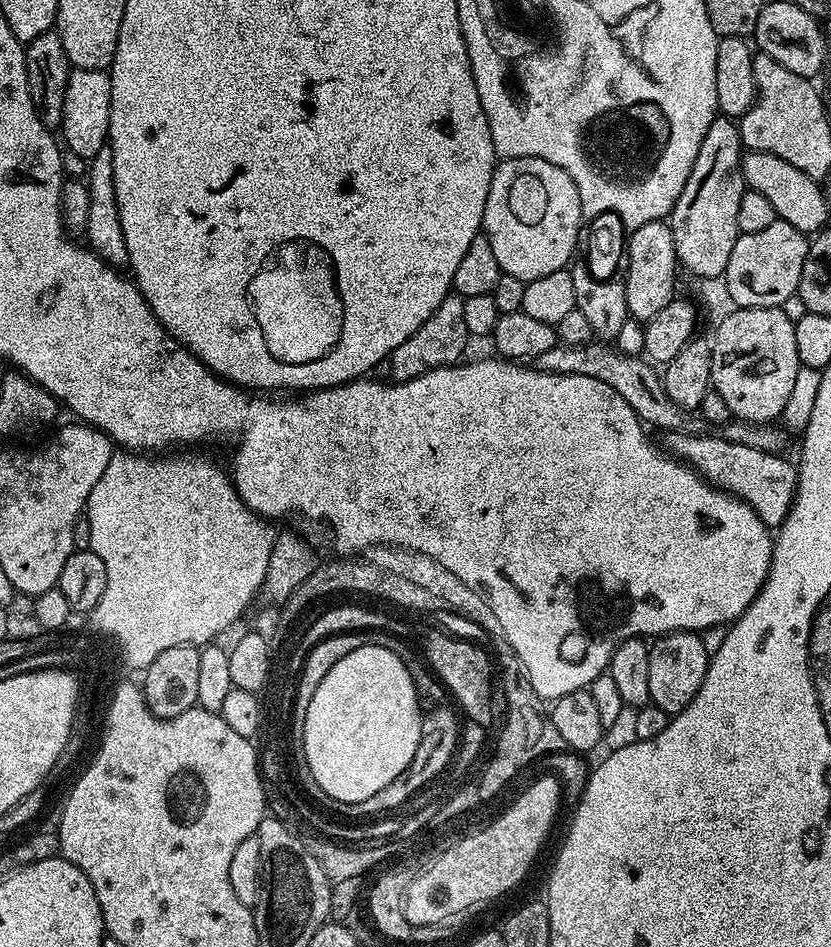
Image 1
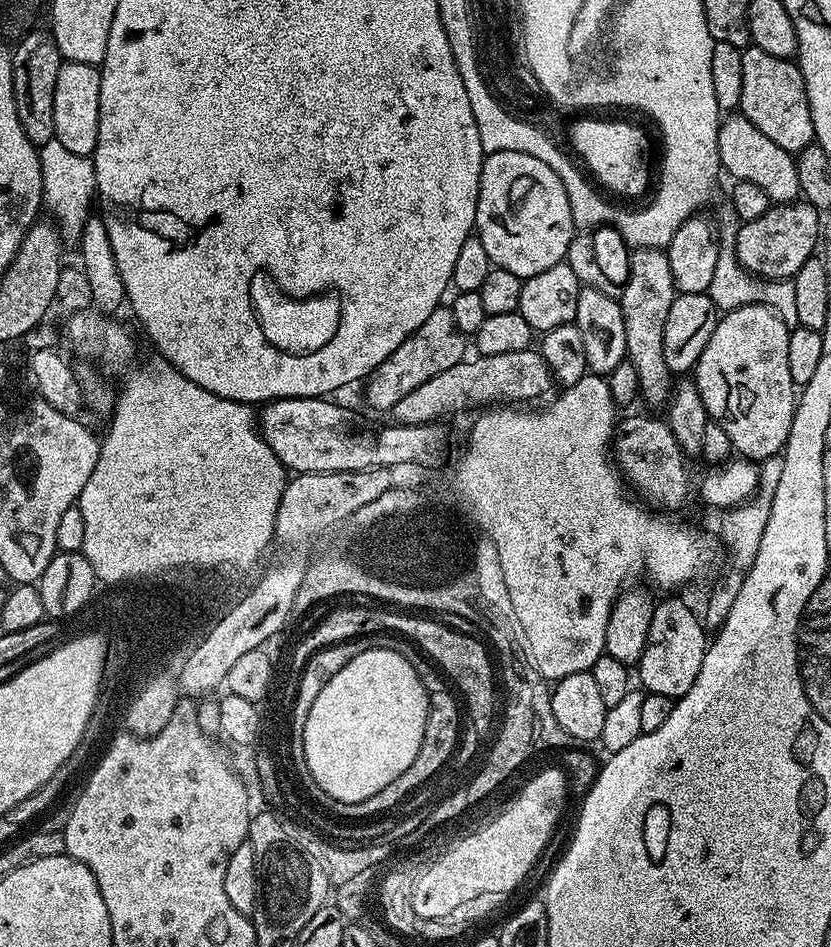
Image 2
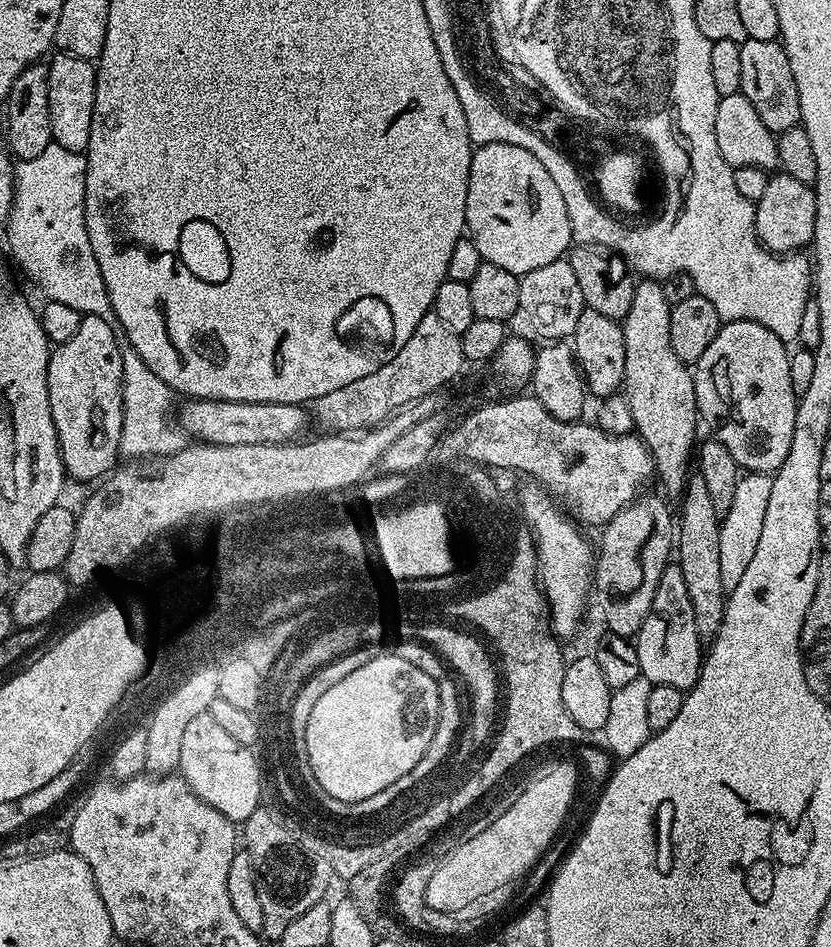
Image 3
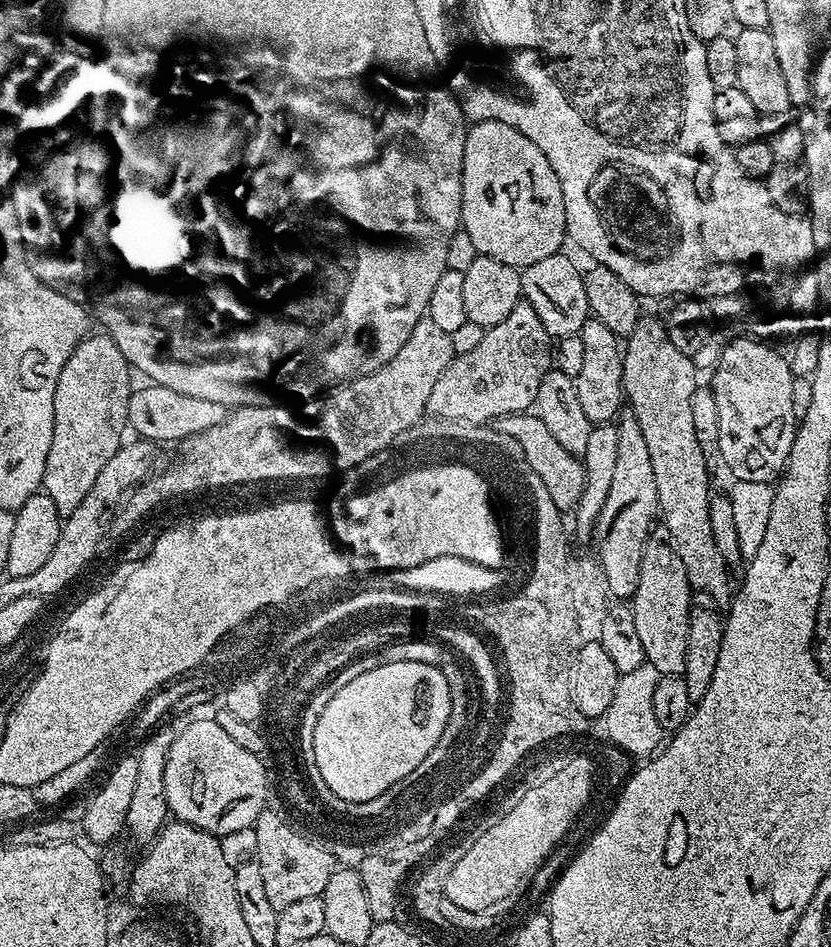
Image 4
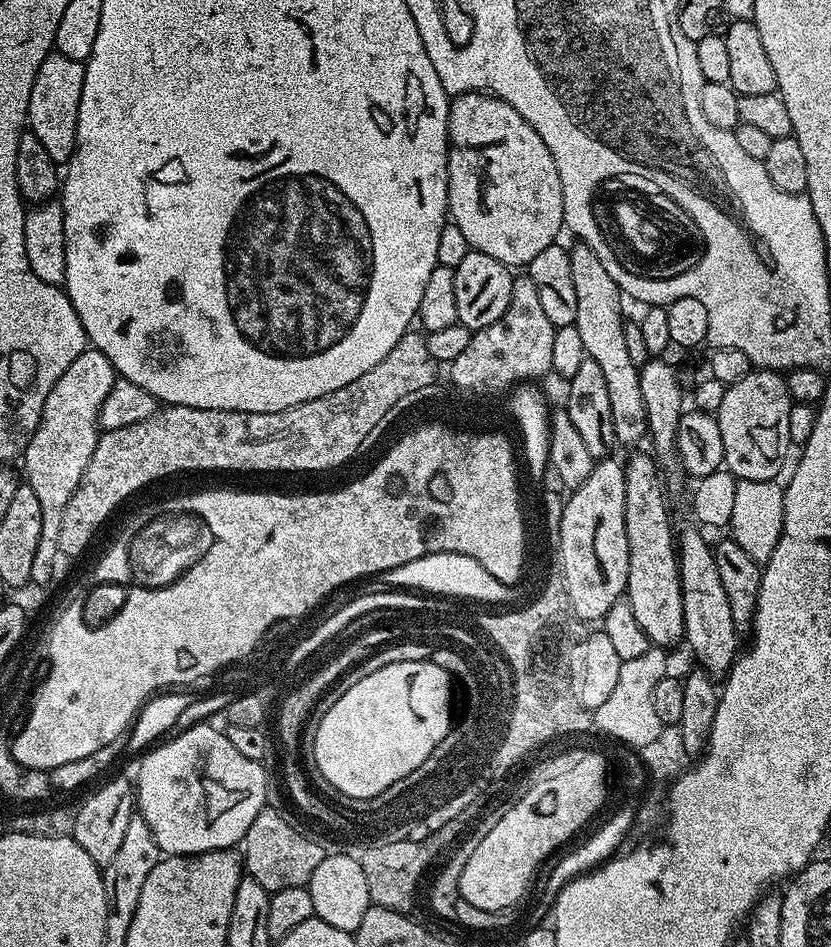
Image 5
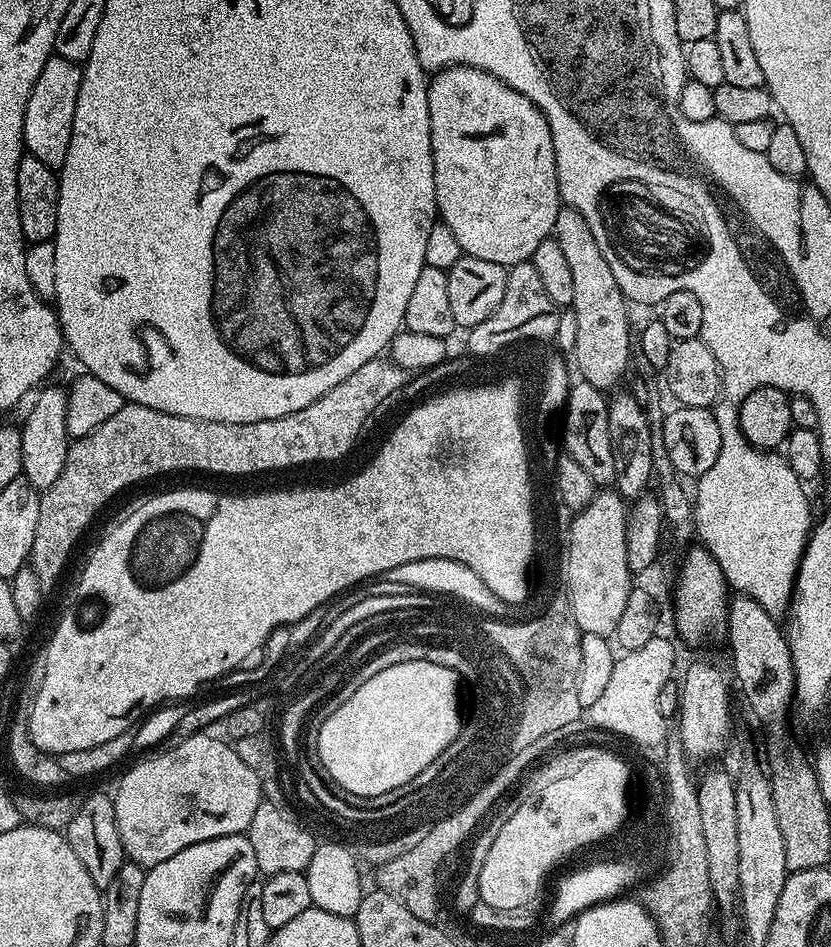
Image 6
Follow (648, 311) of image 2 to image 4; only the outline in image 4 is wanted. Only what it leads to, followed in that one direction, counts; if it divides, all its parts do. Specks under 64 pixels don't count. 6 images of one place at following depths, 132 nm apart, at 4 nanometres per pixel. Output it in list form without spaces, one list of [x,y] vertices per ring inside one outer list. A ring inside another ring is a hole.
[[[641,318],[634,330],[626,338],[622,348],[624,358],[624,394],[630,411],[638,418],[642,434],[646,437],[646,446],[650,450],[650,462],[654,465],[654,482],[658,486],[658,516],[664,520],[667,539],[672,545],[674,554],[686,566],[688,585],[693,593],[709,596],[711,603],[724,606],[733,595],[733,585],[728,585],[730,569],[724,563],[722,554],[718,554],[718,545],[714,542],[714,533],[710,527],[710,498],[713,493],[708,489],[708,460],[704,457],[705,445],[698,443],[694,434],[693,411],[690,410],[691,399],[698,385],[696,379],[696,360],[682,354],[668,340],[668,329],[663,319]]]

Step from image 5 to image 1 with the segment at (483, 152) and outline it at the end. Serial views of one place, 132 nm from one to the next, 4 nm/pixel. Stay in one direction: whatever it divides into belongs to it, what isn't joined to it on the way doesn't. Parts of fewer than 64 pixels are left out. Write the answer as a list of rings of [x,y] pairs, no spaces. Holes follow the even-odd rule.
[[[515,156],[513,160],[497,163],[490,182],[490,194],[486,198],[482,235],[490,242],[490,250],[494,250],[494,258],[498,258],[503,275],[527,282],[565,271],[573,259],[576,243],[581,243],[583,220],[578,186],[574,186],[564,168],[546,162],[543,156]]]

